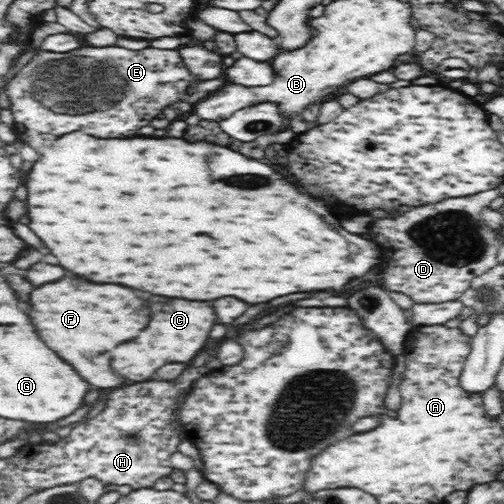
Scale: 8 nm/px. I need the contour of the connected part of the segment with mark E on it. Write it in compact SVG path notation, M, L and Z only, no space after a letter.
M116 45L107 47L81 46L72 52L48 52L39 48L36 54L24 64L19 72L12 76L6 84L6 95L12 103L10 111L15 118L14 131L19 140L24 140L30 148L42 150L56 136L64 136L74 130L92 132L96 138L130 138L142 126L148 126L152 118L156 118L162 108L186 100L198 102L208 94L216 92L224 86L224 78L200 82L194 94L186 90L192 84L192 76L181 59L178 50L160 50L147 47L141 50L131 50Z

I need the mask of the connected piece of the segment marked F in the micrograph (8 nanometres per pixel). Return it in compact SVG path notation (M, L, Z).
M62 278L54 284L44 284L30 294L28 316L40 338L68 360L82 378L98 388L120 388L124 378L116 378L110 368L110 352L114 346L130 340L148 324L148 302L138 298L130 288L120 284L92 284L82 278Z

